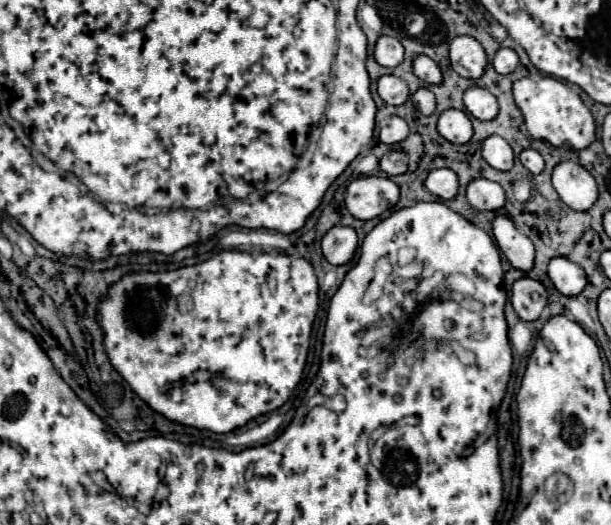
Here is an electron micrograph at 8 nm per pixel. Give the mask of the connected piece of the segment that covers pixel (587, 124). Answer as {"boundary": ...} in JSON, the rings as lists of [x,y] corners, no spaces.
{"boundary":[[[521,77],[513,83],[513,101],[523,113],[525,127],[533,139],[543,139],[553,147],[585,149],[595,139],[595,121],[591,111],[583,105],[581,97],[573,93],[563,81],[553,77]]]}

